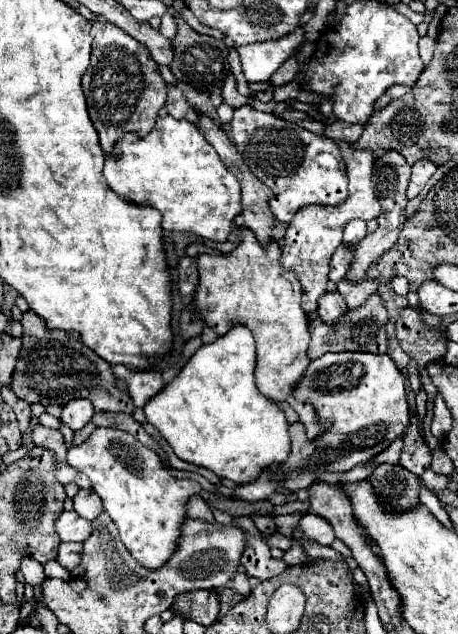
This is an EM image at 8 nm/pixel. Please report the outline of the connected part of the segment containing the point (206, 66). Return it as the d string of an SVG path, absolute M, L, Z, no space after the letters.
M177 17L177 25L179 31L175 35L175 39L171 43L175 43L175 63L171 65L173 75L179 81L189 83L193 89L197 91L205 91L205 93L213 93L217 89L223 87L227 75L229 75L229 65L227 65L227 57L229 57L229 47L213 37L201 35L197 31L193 31L185 19Z

